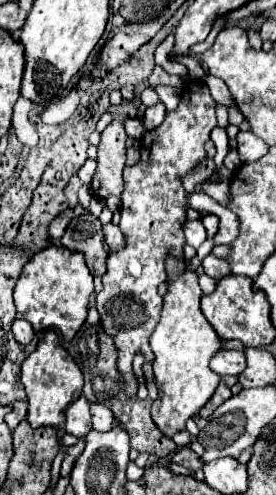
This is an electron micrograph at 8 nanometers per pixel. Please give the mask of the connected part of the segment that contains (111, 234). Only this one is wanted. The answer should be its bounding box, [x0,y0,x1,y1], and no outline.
[103,223,125,253]

